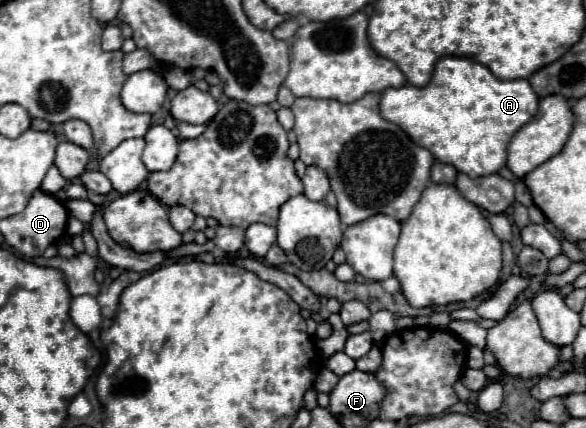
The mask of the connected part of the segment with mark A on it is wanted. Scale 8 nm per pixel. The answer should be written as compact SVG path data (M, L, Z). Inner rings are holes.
M442 57L426 87L402 85L382 91L380 115L406 131L416 145L430 149L436 161L454 165L468 177L484 177L506 163L508 141L534 117L538 101L526 79L502 81L468 57Z

